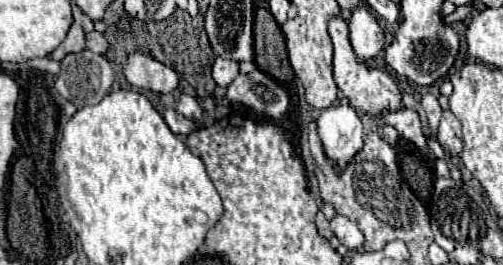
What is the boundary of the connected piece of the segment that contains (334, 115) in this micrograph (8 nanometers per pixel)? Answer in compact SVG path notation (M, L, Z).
M339 103L321 111L317 125L327 159L337 167L345 167L345 163L363 147L363 125L349 103Z

